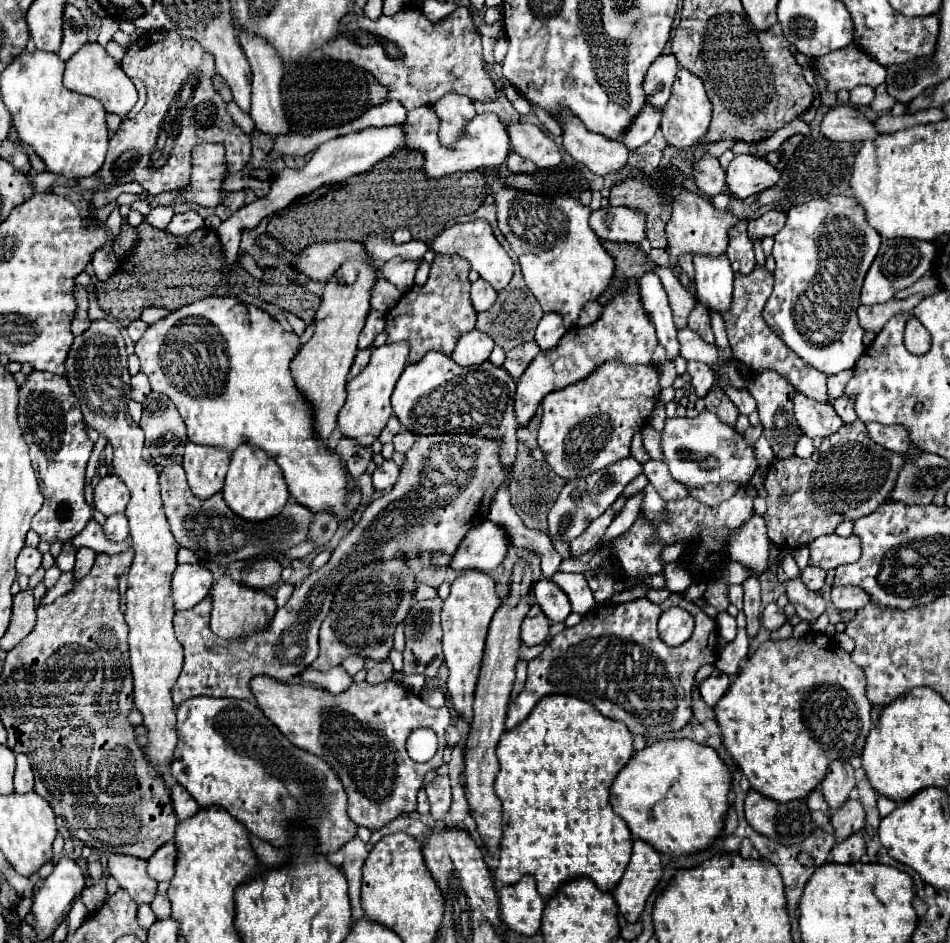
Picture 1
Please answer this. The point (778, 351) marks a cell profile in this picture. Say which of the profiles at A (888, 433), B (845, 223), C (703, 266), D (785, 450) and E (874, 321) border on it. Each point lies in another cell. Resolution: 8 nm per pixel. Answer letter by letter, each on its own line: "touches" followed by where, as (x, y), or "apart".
A: apart
B: touches (781, 338)
C: touches (731, 295)
D: touches (779, 375)
E: apart

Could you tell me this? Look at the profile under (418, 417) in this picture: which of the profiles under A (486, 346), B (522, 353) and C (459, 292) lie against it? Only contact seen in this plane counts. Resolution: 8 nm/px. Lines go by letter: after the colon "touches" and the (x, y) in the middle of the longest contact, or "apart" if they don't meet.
A: touches (467, 367)
B: touches (509, 373)
C: touches (431, 350)

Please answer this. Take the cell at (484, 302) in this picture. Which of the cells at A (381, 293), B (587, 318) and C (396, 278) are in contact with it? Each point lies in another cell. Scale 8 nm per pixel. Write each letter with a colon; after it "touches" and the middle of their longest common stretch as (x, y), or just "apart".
A: apart
B: apart
C: apart

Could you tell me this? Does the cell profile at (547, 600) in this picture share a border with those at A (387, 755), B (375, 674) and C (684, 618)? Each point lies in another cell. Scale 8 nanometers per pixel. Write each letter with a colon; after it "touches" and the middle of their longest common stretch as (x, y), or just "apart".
A: apart
B: apart
C: apart

